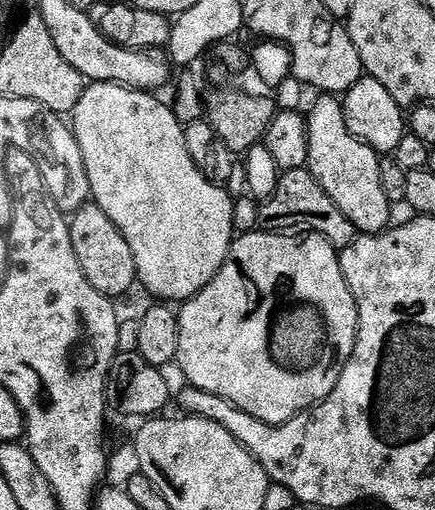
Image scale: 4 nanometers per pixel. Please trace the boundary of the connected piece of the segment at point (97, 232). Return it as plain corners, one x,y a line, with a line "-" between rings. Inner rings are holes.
86,204
74,214
70,215
71,239
73,240
73,252
77,252
77,264
81,264
81,272
97,292
101,292
106,298
119,300
122,294
131,290
131,285
136,285
135,261
133,252
121,236
117,224
105,216
103,209
94,204

